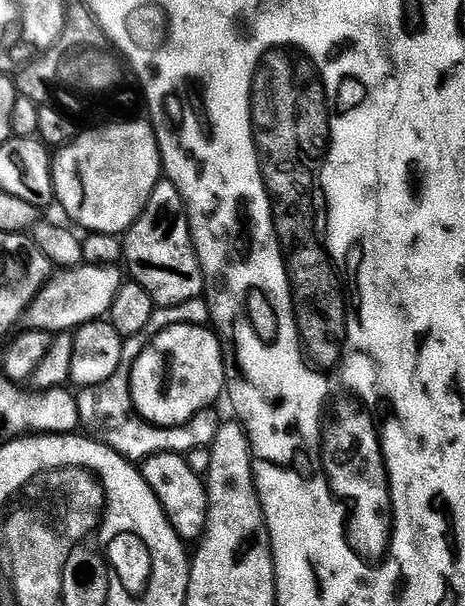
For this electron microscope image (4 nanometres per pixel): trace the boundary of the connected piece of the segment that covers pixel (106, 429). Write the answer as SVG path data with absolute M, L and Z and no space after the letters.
M202 298L184 302L180 306L155 307L148 326L144 326L144 330L140 330L140 334L132 334L123 339L122 357L116 374L112 374L112 378L108 378L104 382L82 388L77 393L81 431L89 439L108 445L113 452L118 452L131 462L141 462L150 456L165 452L185 454L197 448L209 448L220 427L217 411L207 410L196 414L189 424L177 428L159 428L157 424L149 424L140 413L134 411L134 403L130 397L130 375L134 369L136 358L140 358L140 354L150 345L150 341L166 328L177 324L206 326L210 323L210 305Z

